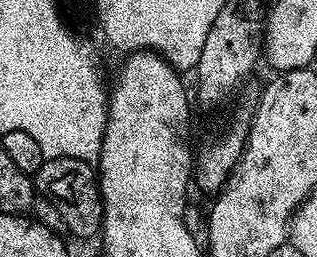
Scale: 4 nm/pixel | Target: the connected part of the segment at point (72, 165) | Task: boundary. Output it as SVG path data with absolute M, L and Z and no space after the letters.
M66 156L45 160L35 173L35 192L38 197L51 202L59 210L68 235L73 235L77 240L89 240L100 233L105 207L101 205L99 172L90 161Z

